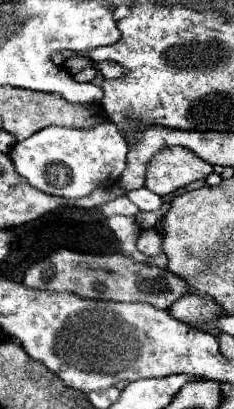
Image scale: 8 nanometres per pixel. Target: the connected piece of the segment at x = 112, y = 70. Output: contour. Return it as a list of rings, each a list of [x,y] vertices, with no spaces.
[[[89,60],[89,66],[93,66],[93,68],[97,68],[101,74],[103,74],[103,78],[119,78],[119,76],[123,76],[123,68],[119,66],[119,64],[115,64],[115,62],[91,62]]]

